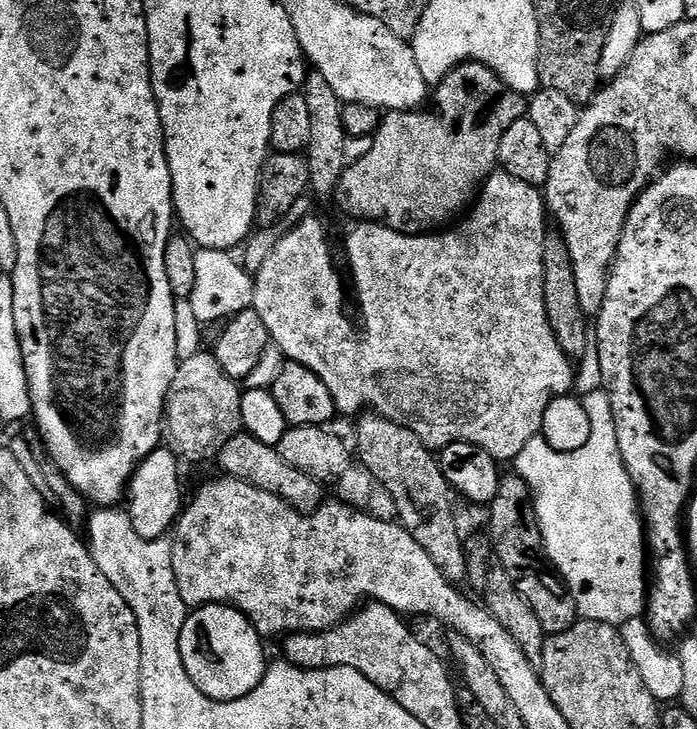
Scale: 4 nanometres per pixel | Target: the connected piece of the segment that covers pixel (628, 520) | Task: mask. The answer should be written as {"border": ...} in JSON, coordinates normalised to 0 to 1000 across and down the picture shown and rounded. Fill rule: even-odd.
{"border":[[[857,535],[845,543],[839,542],[836,550],[841,568],[846,568],[846,606],[841,606],[835,617],[802,620],[782,606],[779,597],[768,598],[755,606],[755,612],[749,612],[749,623],[740,626],[737,647],[752,657],[763,674],[780,753],[824,820],[828,846],[897,859],[917,845],[920,849],[927,840],[927,720],[921,712],[915,676],[892,634],[892,617],[887,617],[887,590],[871,538]]]}

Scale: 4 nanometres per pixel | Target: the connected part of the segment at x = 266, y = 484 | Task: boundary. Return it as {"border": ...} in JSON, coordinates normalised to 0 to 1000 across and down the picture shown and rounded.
{"border":[[[346,595],[330,601],[330,606],[319,612],[313,627],[314,636],[317,645],[321,646],[317,649],[323,654],[370,667],[370,672],[382,672],[382,678],[393,678],[405,683],[416,695],[426,697],[429,702],[438,705],[455,702],[459,693],[466,690],[465,672],[468,669],[463,663],[407,634],[397,613],[377,610],[359,597]]]}

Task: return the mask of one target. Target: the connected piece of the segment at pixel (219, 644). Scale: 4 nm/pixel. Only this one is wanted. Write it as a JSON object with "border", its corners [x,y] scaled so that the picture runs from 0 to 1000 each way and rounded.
{"border":[[[294,829],[271,838],[258,871],[267,925],[303,960],[340,960],[376,936],[382,904],[373,867],[331,829]]]}

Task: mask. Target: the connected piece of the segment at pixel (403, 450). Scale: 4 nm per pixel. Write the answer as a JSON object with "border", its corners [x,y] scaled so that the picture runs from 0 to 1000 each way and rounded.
{"border":[[[532,562],[524,564],[509,582],[509,624],[515,635],[531,645],[531,650],[565,683],[571,717],[588,731],[594,743],[600,743],[600,749],[605,749],[605,754],[611,754],[611,760],[617,760],[617,765],[623,765],[623,776],[634,782],[641,796],[670,797],[666,741],[654,720],[654,708],[648,704],[651,676],[634,650],[627,621],[608,609],[594,590],[571,579],[560,579],[560,573]]]}

